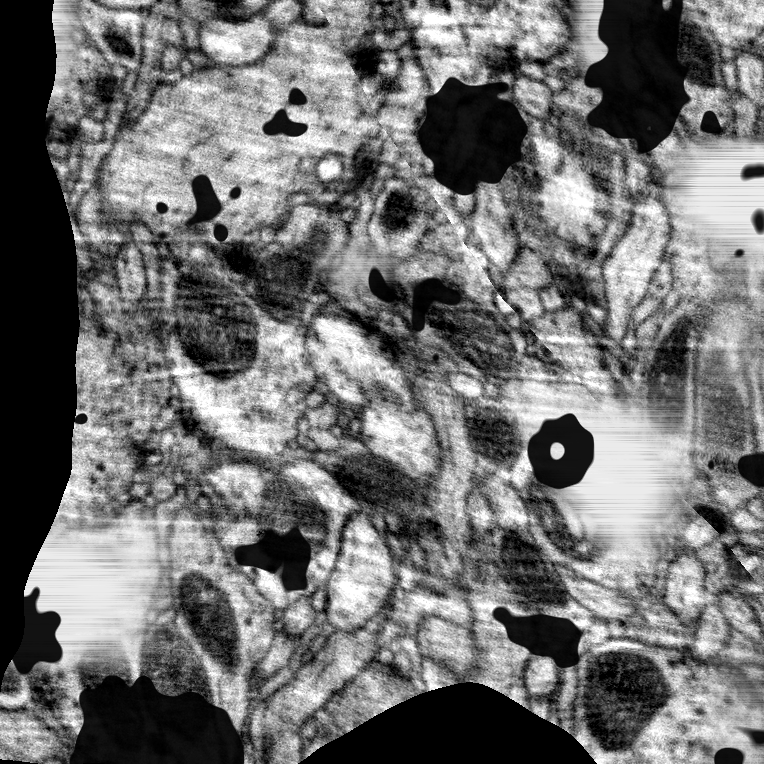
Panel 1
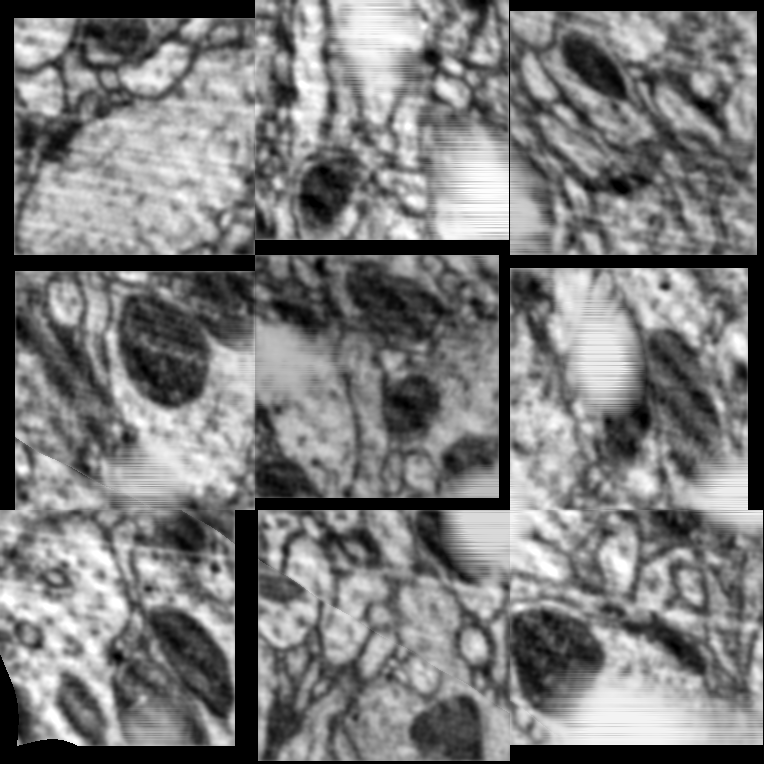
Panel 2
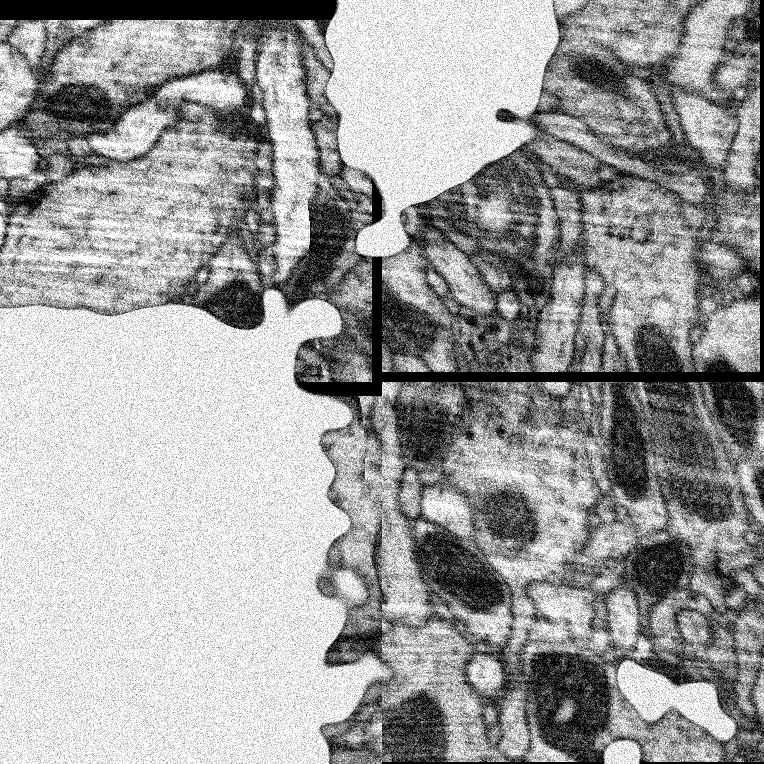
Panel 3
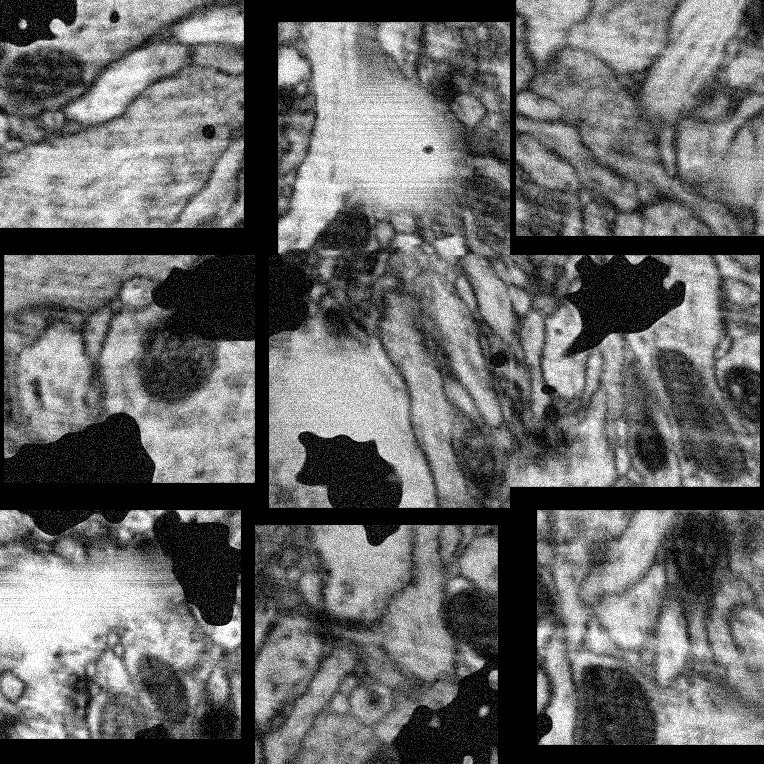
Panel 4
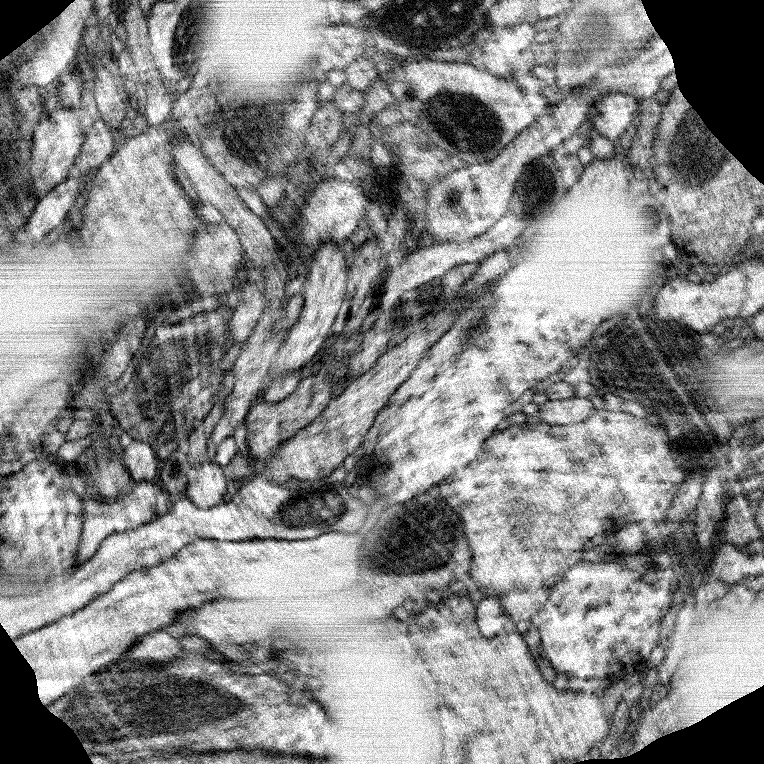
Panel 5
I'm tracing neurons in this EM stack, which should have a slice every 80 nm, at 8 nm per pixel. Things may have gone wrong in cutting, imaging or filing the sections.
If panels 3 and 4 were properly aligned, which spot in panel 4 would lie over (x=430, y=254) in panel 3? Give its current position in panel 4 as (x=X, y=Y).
(x=458, y=261)

